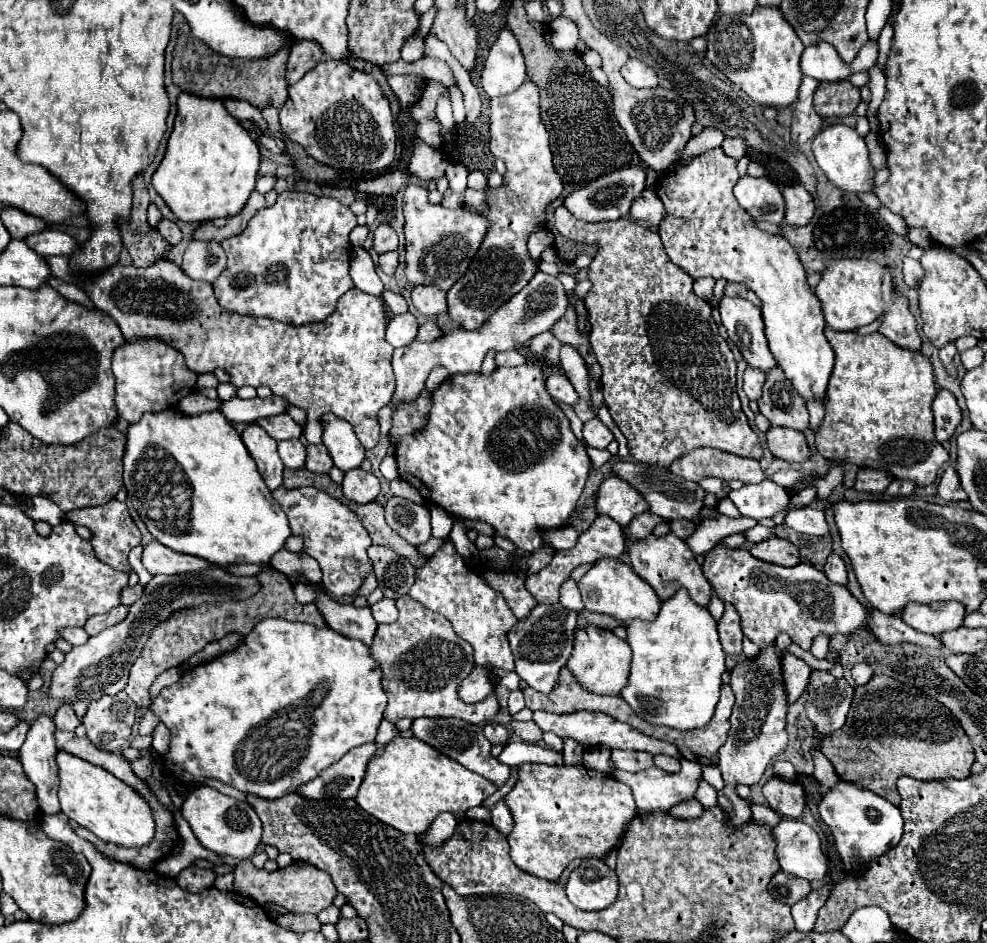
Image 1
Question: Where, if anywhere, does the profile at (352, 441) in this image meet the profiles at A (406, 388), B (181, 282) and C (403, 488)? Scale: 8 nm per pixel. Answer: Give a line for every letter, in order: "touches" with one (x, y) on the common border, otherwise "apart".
A: apart
B: touches (347, 422)
C: apart

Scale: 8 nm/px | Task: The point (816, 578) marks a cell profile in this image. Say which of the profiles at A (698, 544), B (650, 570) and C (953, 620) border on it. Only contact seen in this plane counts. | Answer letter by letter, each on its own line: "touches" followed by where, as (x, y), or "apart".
A: touches (712, 548)
B: touches (706, 579)
C: touches (916, 629)

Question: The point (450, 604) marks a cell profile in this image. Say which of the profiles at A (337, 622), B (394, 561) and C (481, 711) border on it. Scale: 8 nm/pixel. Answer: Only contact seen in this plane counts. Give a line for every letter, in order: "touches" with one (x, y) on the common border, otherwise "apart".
A: apart
B: touches (413, 580)
C: touches (448, 621)

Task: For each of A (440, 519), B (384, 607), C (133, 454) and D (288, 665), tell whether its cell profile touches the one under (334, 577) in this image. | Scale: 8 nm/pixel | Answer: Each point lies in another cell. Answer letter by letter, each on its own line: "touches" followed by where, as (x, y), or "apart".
A: apart
B: apart
C: touches (282, 511)
D: apart

